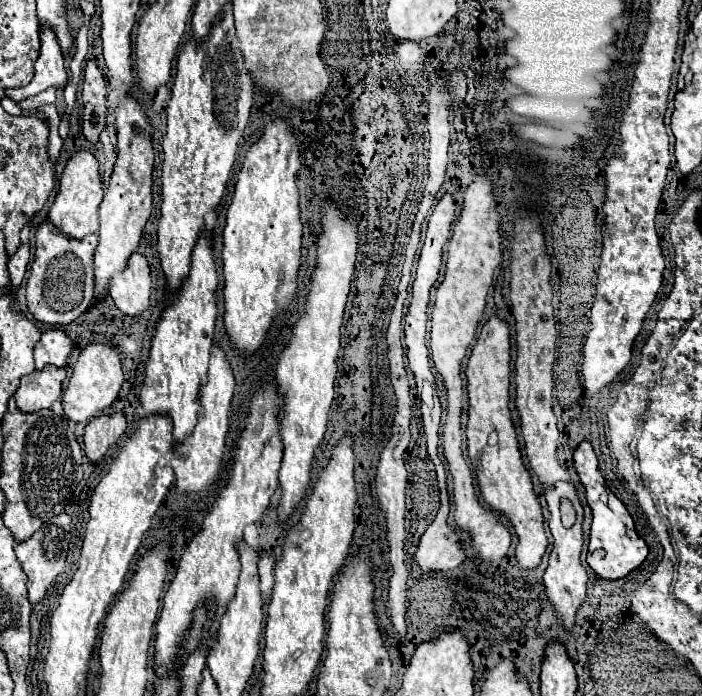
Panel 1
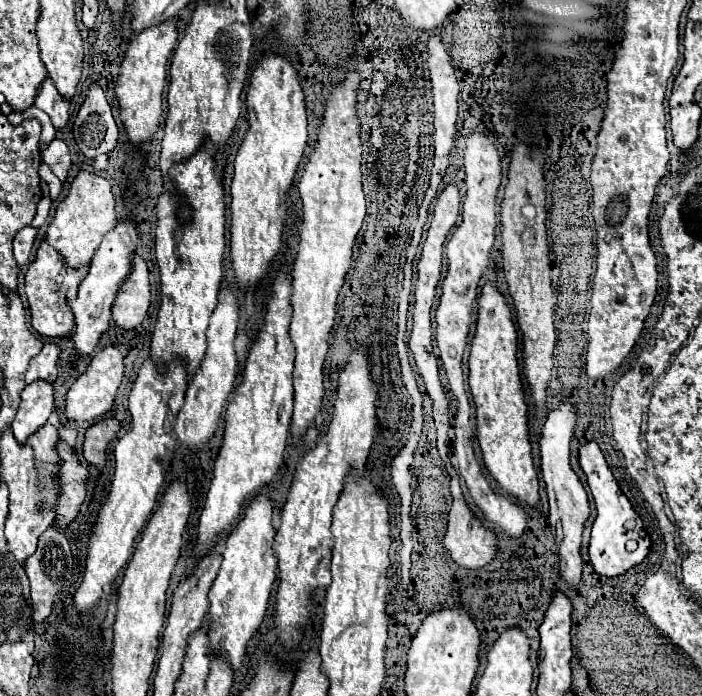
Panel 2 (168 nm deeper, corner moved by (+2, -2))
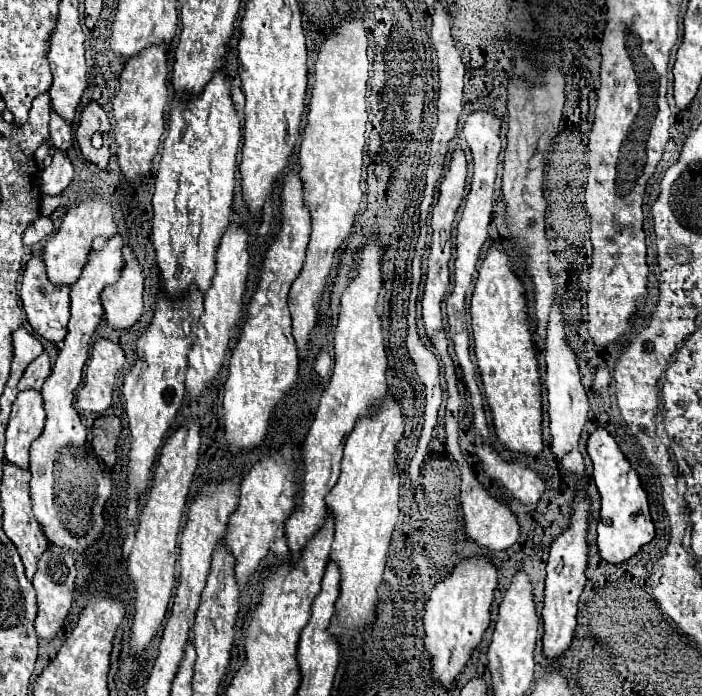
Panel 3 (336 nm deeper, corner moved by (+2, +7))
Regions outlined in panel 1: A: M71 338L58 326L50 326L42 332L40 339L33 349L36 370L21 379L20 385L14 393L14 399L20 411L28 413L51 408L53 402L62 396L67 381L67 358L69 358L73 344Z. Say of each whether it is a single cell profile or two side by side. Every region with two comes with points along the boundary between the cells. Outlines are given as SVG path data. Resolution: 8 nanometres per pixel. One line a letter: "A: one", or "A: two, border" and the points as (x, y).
A: two, border (64, 368), (46, 365), (42, 369), (36, 370)

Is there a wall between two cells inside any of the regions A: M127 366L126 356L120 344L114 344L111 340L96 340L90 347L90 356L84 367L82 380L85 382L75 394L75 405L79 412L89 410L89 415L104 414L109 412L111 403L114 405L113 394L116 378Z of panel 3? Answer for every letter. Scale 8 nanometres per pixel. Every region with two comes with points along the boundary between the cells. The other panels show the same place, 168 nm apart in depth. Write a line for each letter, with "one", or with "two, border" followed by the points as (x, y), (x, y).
A: one

